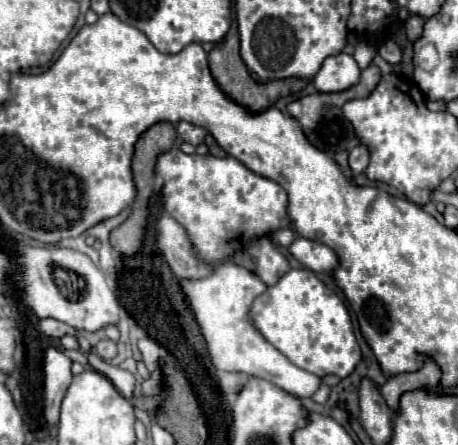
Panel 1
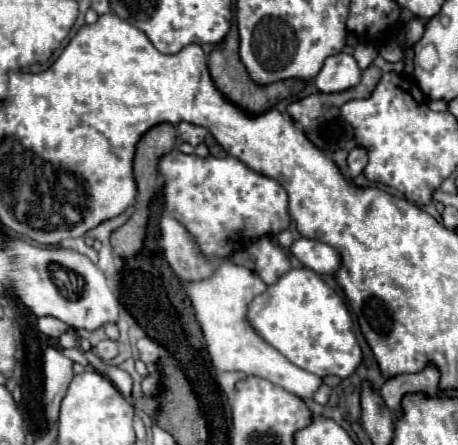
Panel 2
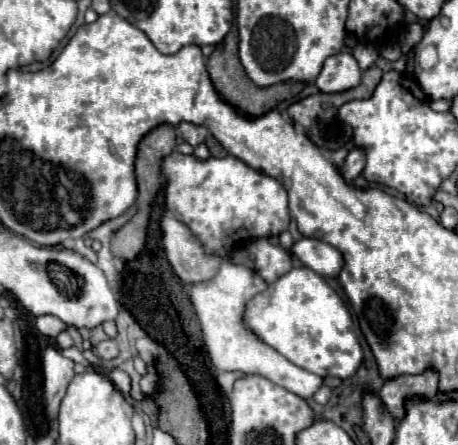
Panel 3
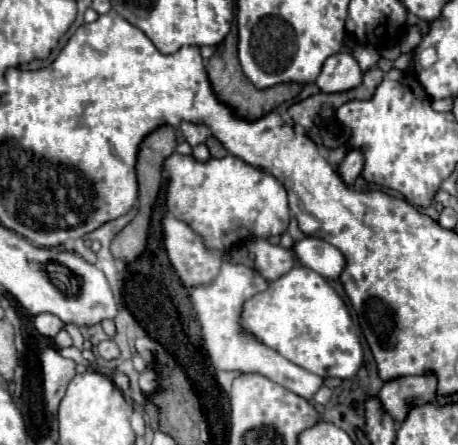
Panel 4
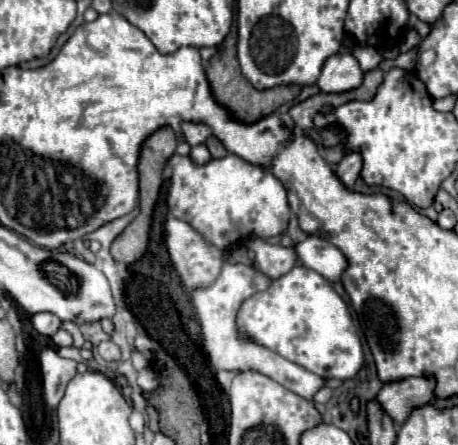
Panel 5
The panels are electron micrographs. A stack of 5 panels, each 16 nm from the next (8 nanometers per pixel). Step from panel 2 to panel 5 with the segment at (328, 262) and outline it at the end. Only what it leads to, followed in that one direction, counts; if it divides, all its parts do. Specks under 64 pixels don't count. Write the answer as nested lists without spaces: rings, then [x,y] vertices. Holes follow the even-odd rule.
[[[308,236],[304,242],[298,242],[296,252],[306,268],[320,272],[330,282],[340,282],[348,266],[346,256],[332,242],[320,236]]]

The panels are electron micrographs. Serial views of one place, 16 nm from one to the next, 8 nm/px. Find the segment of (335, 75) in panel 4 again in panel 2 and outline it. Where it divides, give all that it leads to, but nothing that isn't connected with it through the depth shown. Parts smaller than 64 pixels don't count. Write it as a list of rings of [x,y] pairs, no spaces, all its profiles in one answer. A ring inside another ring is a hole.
[[[340,52],[326,58],[314,84],[320,92],[342,92],[356,86],[360,82],[360,76],[362,72],[356,60],[350,54]]]

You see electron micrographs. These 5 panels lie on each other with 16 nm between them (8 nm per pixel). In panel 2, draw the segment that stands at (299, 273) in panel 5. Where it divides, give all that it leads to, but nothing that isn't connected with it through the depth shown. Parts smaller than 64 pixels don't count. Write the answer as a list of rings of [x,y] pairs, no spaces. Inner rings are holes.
[[[292,268],[276,284],[270,284],[266,292],[248,304],[246,320],[264,342],[301,368],[307,363],[321,378],[348,378],[362,362],[362,350],[346,304],[310,268]]]

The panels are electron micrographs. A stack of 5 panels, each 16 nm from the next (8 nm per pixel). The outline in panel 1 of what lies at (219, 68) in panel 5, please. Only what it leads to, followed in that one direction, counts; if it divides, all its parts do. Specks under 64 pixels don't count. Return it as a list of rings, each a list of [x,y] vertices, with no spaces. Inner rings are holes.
[[[232,30],[222,42],[218,42],[218,44],[214,46],[214,50],[212,50],[210,56],[208,56],[210,72],[212,72],[218,88],[220,88],[228,98],[232,98],[236,104],[244,106],[248,112],[262,112],[262,110],[274,106],[278,98],[290,94],[288,90],[270,90],[270,88],[282,88],[282,86],[284,86],[282,80],[268,82],[268,84],[256,84],[256,82],[248,76],[248,70],[244,68],[244,62],[240,60],[240,50],[238,50],[238,48],[240,48],[238,32]]]

